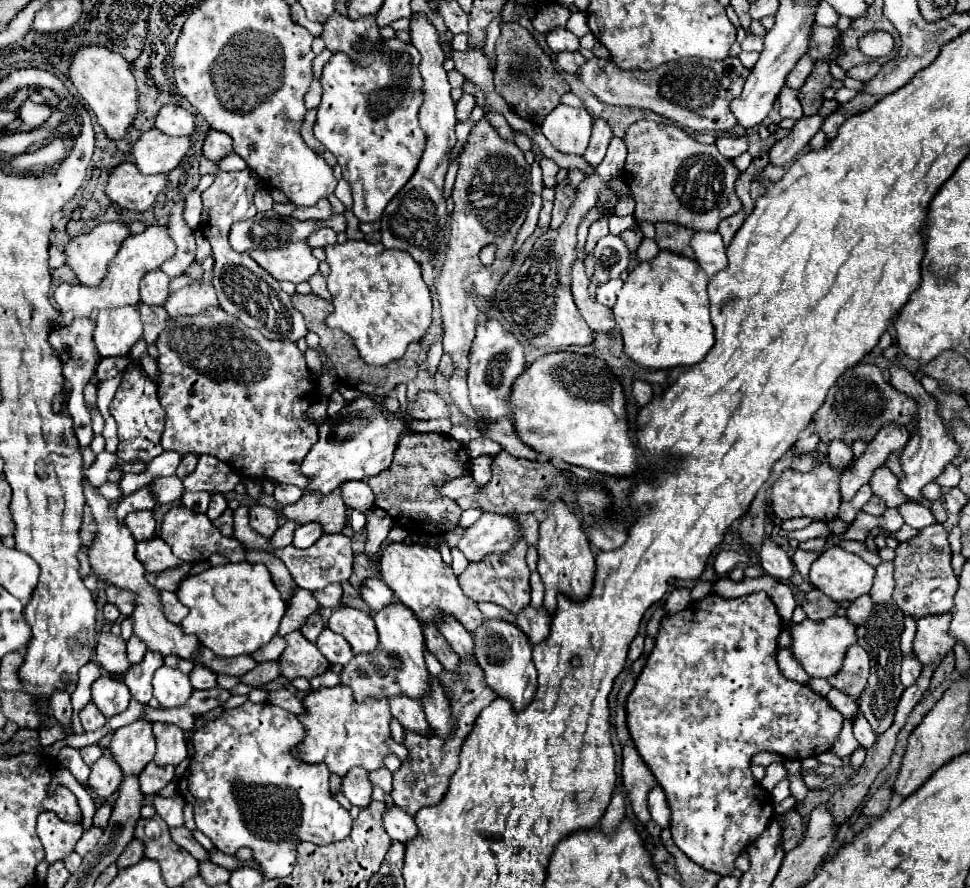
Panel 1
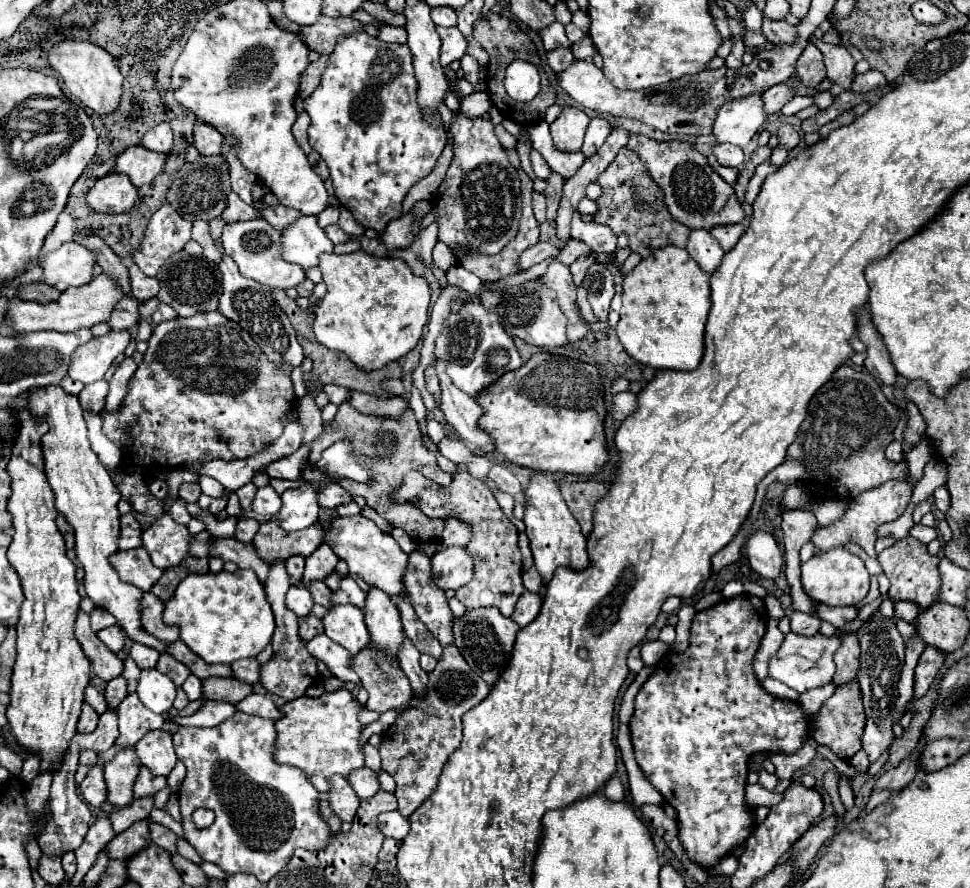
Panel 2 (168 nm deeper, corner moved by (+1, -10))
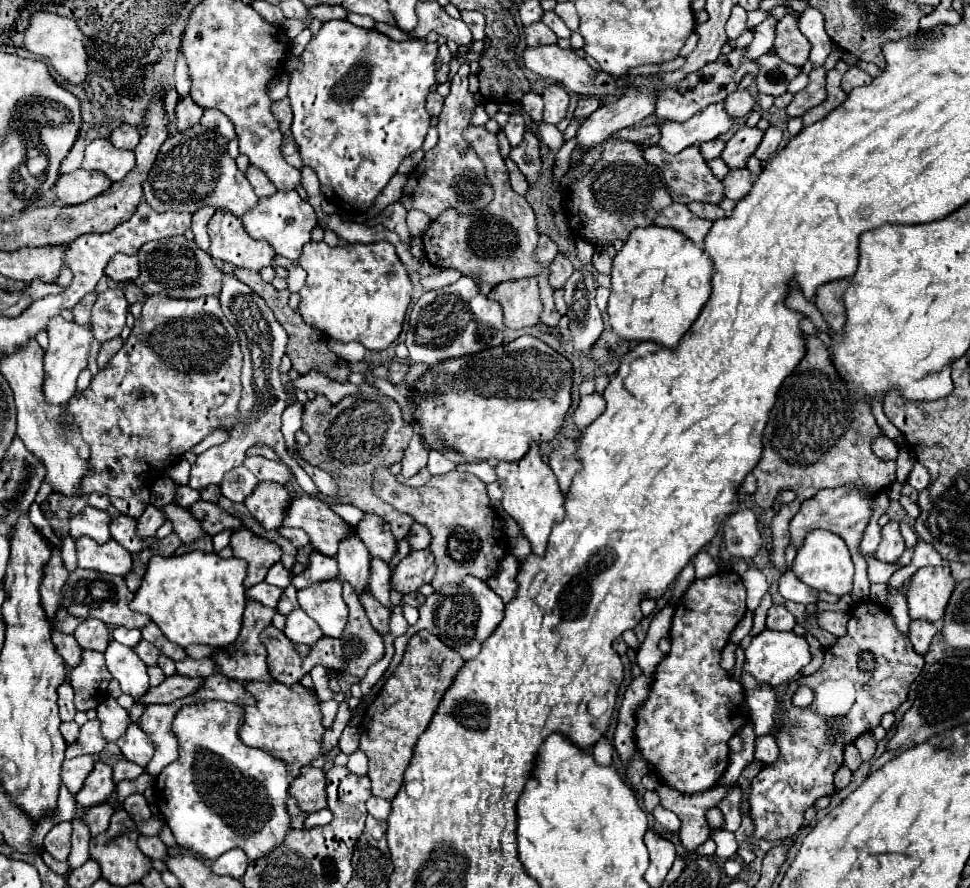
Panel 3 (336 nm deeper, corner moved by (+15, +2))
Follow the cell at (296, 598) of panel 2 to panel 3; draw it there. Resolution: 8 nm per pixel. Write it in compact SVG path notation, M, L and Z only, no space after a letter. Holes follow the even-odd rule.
M259 582L257 586L249 588L245 592L245 598L247 600L255 600L255 602L261 602L263 606L271 606L271 608L277 608L277 602L281 598L283 590L277 588L277 586L271 586L267 582Z

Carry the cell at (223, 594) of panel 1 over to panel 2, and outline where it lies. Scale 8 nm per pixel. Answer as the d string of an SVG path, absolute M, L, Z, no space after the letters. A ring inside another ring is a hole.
M235 570L219 574L189 574L175 588L173 598L165 604L163 618L167 624L177 624L181 630L181 640L207 664L233 664L241 658L257 656L269 642L275 630L275 618L271 614L271 604L267 602L263 584L253 570Z

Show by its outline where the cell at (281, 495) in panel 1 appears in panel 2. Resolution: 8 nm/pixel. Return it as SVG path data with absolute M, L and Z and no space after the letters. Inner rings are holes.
M271 486L257 490L257 496L253 500L253 512L255 514L259 514L263 518L273 518L275 514L279 514L279 506L281 506L281 498Z

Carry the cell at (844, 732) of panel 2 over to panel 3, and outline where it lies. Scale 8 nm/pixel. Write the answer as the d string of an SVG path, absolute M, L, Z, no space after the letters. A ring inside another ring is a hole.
M861 598L851 604L849 608L849 624L847 624L847 634L843 638L837 638L837 642L829 648L825 648L825 660L821 668L811 674L811 676L799 676L787 686L787 692L781 698L781 708L783 712L779 714L779 724L777 724L777 734L775 740L779 744L779 758L771 764L763 764L761 772L751 780L751 818L755 822L755 838L763 840L783 840L791 838L797 834L803 822L803 814L807 808L815 804L815 800L823 796L833 796L835 786L833 786L833 776L835 770L843 764L843 750L847 744L853 744L861 734L867 730L873 730L879 726L883 714L895 712L909 694L909 686L913 680L919 676L925 660L919 656L909 638L899 634L893 616L889 610L869 598ZM871 650L875 654L875 668L871 672L865 672L859 668L859 652ZM797 686L809 686L815 692L815 700L807 708L795 708L791 704L791 696L795 694Z

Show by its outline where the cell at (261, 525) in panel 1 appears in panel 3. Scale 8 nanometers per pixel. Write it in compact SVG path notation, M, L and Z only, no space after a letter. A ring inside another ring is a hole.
M197 500L195 504L191 504L189 512L193 514L193 518L197 518L201 522L201 528L209 536L215 536L215 534L229 530L229 528L241 528L241 522L235 516L227 514L217 504L211 504L205 500Z

